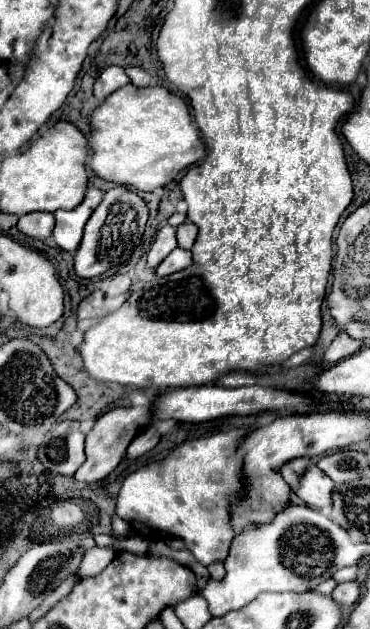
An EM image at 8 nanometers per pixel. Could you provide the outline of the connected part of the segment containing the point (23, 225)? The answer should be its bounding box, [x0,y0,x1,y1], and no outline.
[17,212,55,240]

